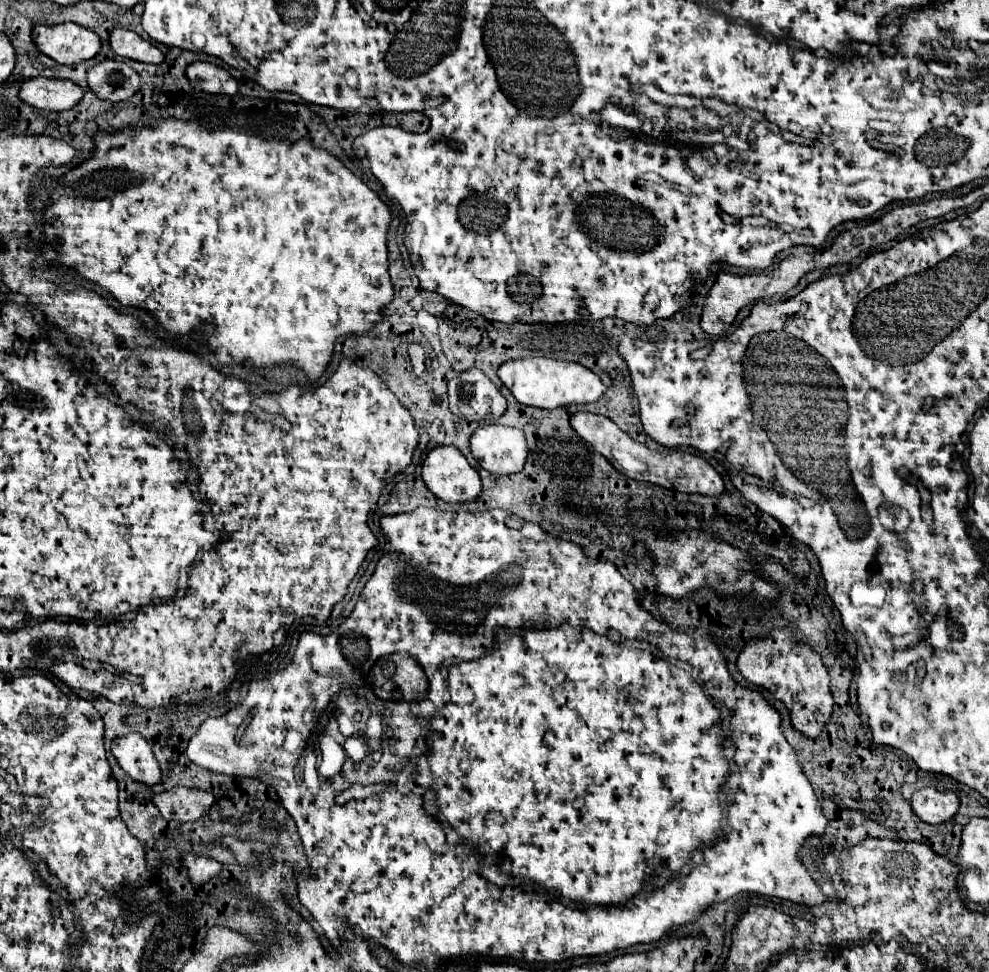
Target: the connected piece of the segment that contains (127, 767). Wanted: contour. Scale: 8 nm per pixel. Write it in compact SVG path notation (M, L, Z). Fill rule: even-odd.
M127 733L113 739L111 747L119 767L133 779L143 785L157 785L161 783L161 769L159 763L147 745L147 741L139 733Z

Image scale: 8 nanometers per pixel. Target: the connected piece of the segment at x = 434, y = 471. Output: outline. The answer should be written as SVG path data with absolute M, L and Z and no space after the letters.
M453 445L431 449L421 475L425 485L443 501L465 503L475 501L481 495L477 469L473 469L465 455Z

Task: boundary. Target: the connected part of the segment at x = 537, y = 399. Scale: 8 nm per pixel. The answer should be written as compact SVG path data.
M525 357L525 359L505 361L497 373L503 385L513 393L513 397L521 405L541 407L541 409L557 409L571 403L591 403L597 401L607 389L591 369L579 363L557 361L547 357Z

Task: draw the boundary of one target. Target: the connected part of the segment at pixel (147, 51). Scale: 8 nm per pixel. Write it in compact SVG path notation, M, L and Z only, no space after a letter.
M115 29L111 33L111 49L127 59L135 59L141 63L163 63L163 53L149 41L141 39L135 31L129 29Z

